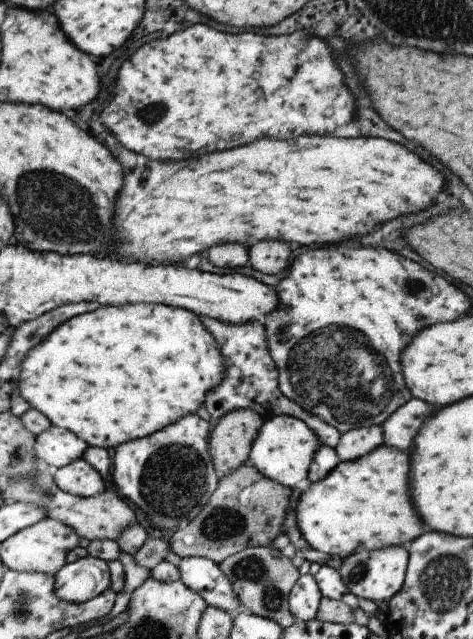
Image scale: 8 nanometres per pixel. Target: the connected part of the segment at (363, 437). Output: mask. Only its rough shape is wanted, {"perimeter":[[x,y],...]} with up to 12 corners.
{"perimeter":[[381,425],[339,435],[334,451],[351,462],[383,445]]}

